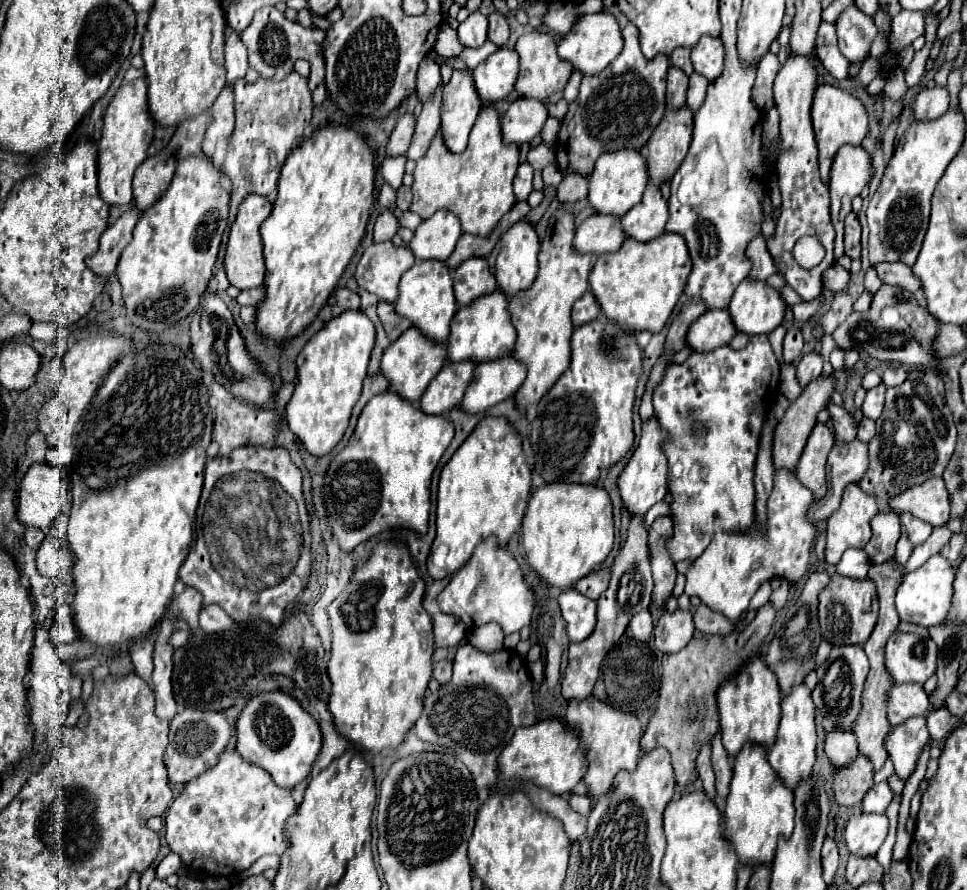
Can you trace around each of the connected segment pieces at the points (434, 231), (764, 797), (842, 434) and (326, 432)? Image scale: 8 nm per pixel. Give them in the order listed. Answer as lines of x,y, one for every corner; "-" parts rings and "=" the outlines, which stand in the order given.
440,209
438,213
434,213
432,219
420,223
420,227
414,231
410,249
418,259
446,261
454,251
454,245
460,235
460,219
448,209
=
760,743
744,745
734,757
734,777
726,799
724,825
726,839
732,841
738,859
750,865
770,863
778,837
790,837
794,829
794,793
776,777
776,773
772,773
766,747
=
832,401
828,403
828,411
832,415
832,425
834,425
836,441
838,443
854,441
856,439
856,421
854,421
854,417
846,409
834,405
=
344,311
338,317
330,319
316,335
312,335
312,339
300,351
298,361
296,361
298,363
296,389
294,389
292,399
286,405
286,421
288,421
290,431
300,439
300,443
306,447
306,451
310,455
324,457
340,443
340,439
348,427
348,419
352,415
352,407
356,405
360,391
362,391
362,383
366,377
374,339
376,339
374,325
372,325
372,321
368,321
368,317
364,317
364,313

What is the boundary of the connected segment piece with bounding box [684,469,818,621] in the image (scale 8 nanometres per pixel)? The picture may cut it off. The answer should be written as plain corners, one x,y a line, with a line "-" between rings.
778,469
774,473
774,489
766,503
766,527
760,529
754,521
754,525
746,531
716,531
710,545
706,547
706,551
696,559
696,563
690,567
690,571
686,575
686,589
684,589
686,595
700,597
700,601
704,605
724,613
730,621
736,621
748,609
750,599
754,597
754,593
758,591
758,587
764,581
772,581
774,577
780,577
790,583
798,583
808,573
810,549
818,535
816,523
810,521
810,517
808,517
810,507
816,503
818,503
818,499
814,497
814,493
796,479
794,471

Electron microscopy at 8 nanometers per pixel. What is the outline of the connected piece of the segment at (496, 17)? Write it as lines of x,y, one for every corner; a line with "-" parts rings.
494,11
488,15
488,39
496,45
506,45
508,41
508,21
506,21
506,15
502,15
500,11

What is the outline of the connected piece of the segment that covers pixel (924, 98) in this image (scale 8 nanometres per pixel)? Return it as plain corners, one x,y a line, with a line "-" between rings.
932,87
932,89
920,89
916,101
914,101
914,117
916,119
936,119
948,111
948,87

